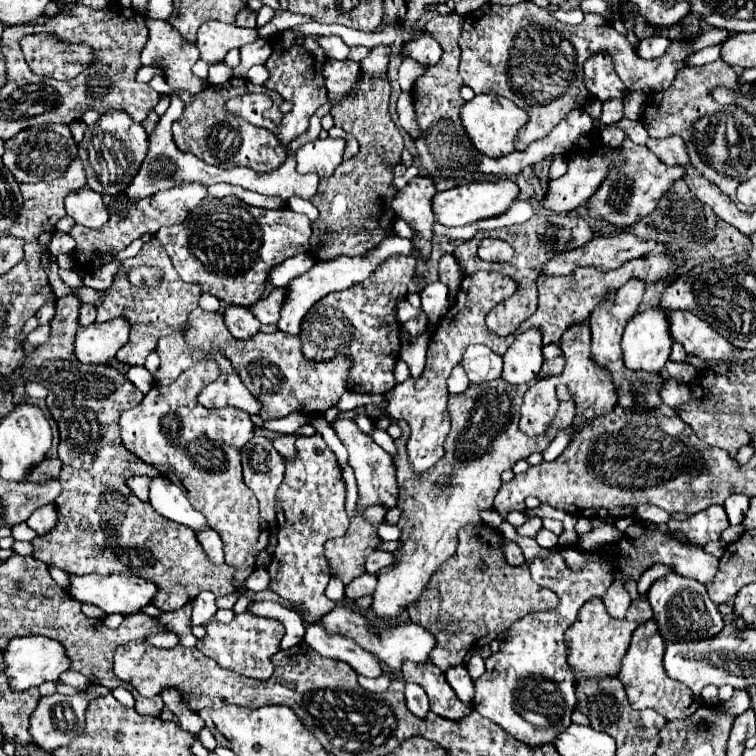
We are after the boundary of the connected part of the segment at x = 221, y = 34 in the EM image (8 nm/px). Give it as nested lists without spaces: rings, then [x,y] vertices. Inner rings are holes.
[[[206,22],[198,30],[198,50],[200,58],[208,64],[222,62],[228,50],[242,48],[258,38],[258,32],[252,28],[238,28],[224,22]]]

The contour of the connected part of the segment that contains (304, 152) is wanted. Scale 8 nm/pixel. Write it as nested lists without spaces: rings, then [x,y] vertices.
[[[326,138],[326,140],[308,142],[298,150],[296,170],[300,174],[314,172],[320,178],[328,178],[334,174],[334,170],[342,162],[344,148],[346,148],[346,142],[342,138]]]

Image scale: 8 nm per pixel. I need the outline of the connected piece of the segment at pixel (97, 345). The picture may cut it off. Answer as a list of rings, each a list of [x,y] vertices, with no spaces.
[[[116,318],[110,322],[94,322],[78,330],[74,348],[78,360],[84,364],[106,364],[116,352],[126,344],[130,324],[126,318]]]

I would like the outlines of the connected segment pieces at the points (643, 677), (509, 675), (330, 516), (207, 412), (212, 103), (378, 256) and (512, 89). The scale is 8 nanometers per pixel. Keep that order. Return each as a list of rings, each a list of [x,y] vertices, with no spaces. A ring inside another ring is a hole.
[[[656,620],[644,622],[632,634],[632,642],[630,642],[630,648],[626,650],[626,654],[622,658],[622,668],[620,668],[618,676],[624,682],[624,688],[628,692],[628,700],[630,700],[634,710],[652,708],[658,714],[662,714],[666,720],[690,718],[698,708],[696,698],[690,692],[690,688],[686,688],[682,682],[666,676],[664,664],[662,664],[664,650],[666,650],[666,642],[658,630]]]
[[[594,550],[586,552],[588,564],[580,572],[572,572],[560,554],[548,558],[536,558],[528,564],[530,570],[536,570],[536,582],[540,586],[550,588],[558,594],[560,606],[550,612],[528,614],[516,624],[512,624],[504,634],[498,636],[500,650],[486,660],[486,672],[476,680],[476,696],[472,706],[484,718],[496,722],[506,730],[512,738],[522,740],[530,746],[552,744],[564,728],[568,728],[570,714],[576,706],[574,696],[574,668],[568,664],[564,632],[574,624],[578,610],[586,600],[594,596],[602,596],[612,584],[612,552],[602,550],[600,554]],[[520,712],[538,712],[552,722],[550,728],[538,728],[526,722]]]
[[[314,434],[310,438],[296,438],[296,448],[298,458],[294,462],[286,460],[286,476],[276,492],[278,546],[272,556],[272,564],[268,566],[268,574],[270,588],[292,604],[302,606],[308,612],[304,624],[310,624],[318,622],[336,606],[324,596],[324,588],[330,580],[330,568],[324,556],[324,542],[346,534],[346,490],[342,468],[320,434]],[[304,448],[314,448],[314,452],[302,452]]]
[[[204,360],[202,364],[182,372],[174,384],[162,386],[154,384],[144,400],[126,410],[120,416],[120,436],[122,444],[134,452],[144,462],[156,466],[164,478],[174,482],[186,492],[190,504],[200,510],[208,524],[222,536],[226,564],[234,566],[236,588],[252,574],[254,562],[260,550],[266,548],[270,538],[270,524],[260,518],[260,508],[254,492],[244,484],[242,478],[242,456],[240,450],[254,436],[254,424],[250,414],[238,408],[204,408],[198,404],[198,390],[206,383],[216,380],[219,368],[213,360]],[[168,418],[178,420],[178,434],[168,428]],[[194,442],[212,442],[212,468],[196,464],[190,456],[188,446]]]
[[[230,78],[224,84],[218,86],[208,86],[202,92],[194,94],[194,102],[190,106],[184,108],[182,116],[174,122],[172,132],[174,132],[174,142],[176,144],[188,144],[188,150],[192,154],[196,154],[198,158],[202,158],[208,164],[214,166],[222,166],[222,168],[234,168],[234,166],[246,166],[252,168],[258,174],[268,174],[276,168],[280,168],[286,160],[286,148],[284,144],[276,138],[274,132],[266,130],[266,128],[258,128],[246,122],[238,122],[238,118],[230,116],[224,108],[224,102],[232,96],[238,94],[250,94],[250,92],[268,92],[274,100],[274,108],[272,108],[272,122],[280,124],[284,114],[280,112],[280,104],[282,104],[282,96],[278,92],[272,92],[264,86],[254,86],[250,84],[250,80],[242,80],[242,78]]]
[[[386,236],[386,240],[382,240],[376,248],[368,250],[366,256],[338,256],[338,258],[330,258],[330,260],[316,260],[316,264],[302,276],[294,278],[288,286],[290,286],[290,300],[286,300],[286,308],[282,308],[282,316],[278,320],[278,328],[286,334],[300,334],[300,324],[302,318],[306,316],[306,312],[326,294],[330,292],[340,292],[346,290],[354,284],[364,282],[366,278],[372,276],[372,272],[378,268],[378,264],[382,264],[384,260],[388,260],[394,254],[404,254],[404,256],[412,256],[414,254],[414,244],[406,238],[396,238],[396,236]]]
[[[488,2],[464,16],[460,36],[460,76],[476,94],[492,92],[504,96],[528,112],[530,122],[522,130],[522,136],[518,136],[516,148],[526,150],[530,142],[548,136],[552,128],[578,106],[578,100],[588,98],[582,64],[598,52],[608,52],[616,73],[628,90],[640,90],[644,94],[666,90],[672,84],[678,68],[684,68],[686,64],[690,40],[696,38],[700,28],[698,16],[688,14],[688,22],[684,26],[690,36],[672,42],[664,56],[642,60],[630,42],[598,14],[586,14],[582,24],[570,26],[554,20],[546,8],[540,8],[534,2],[514,6],[498,6]]]

